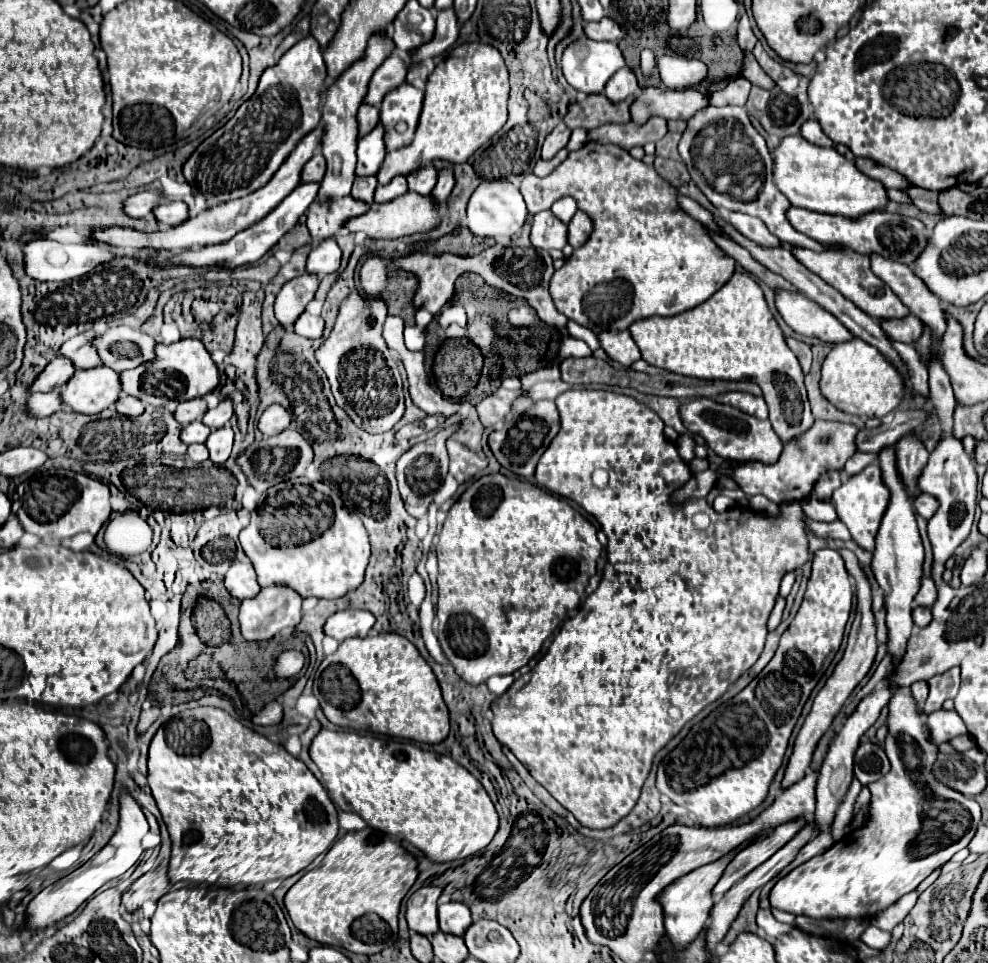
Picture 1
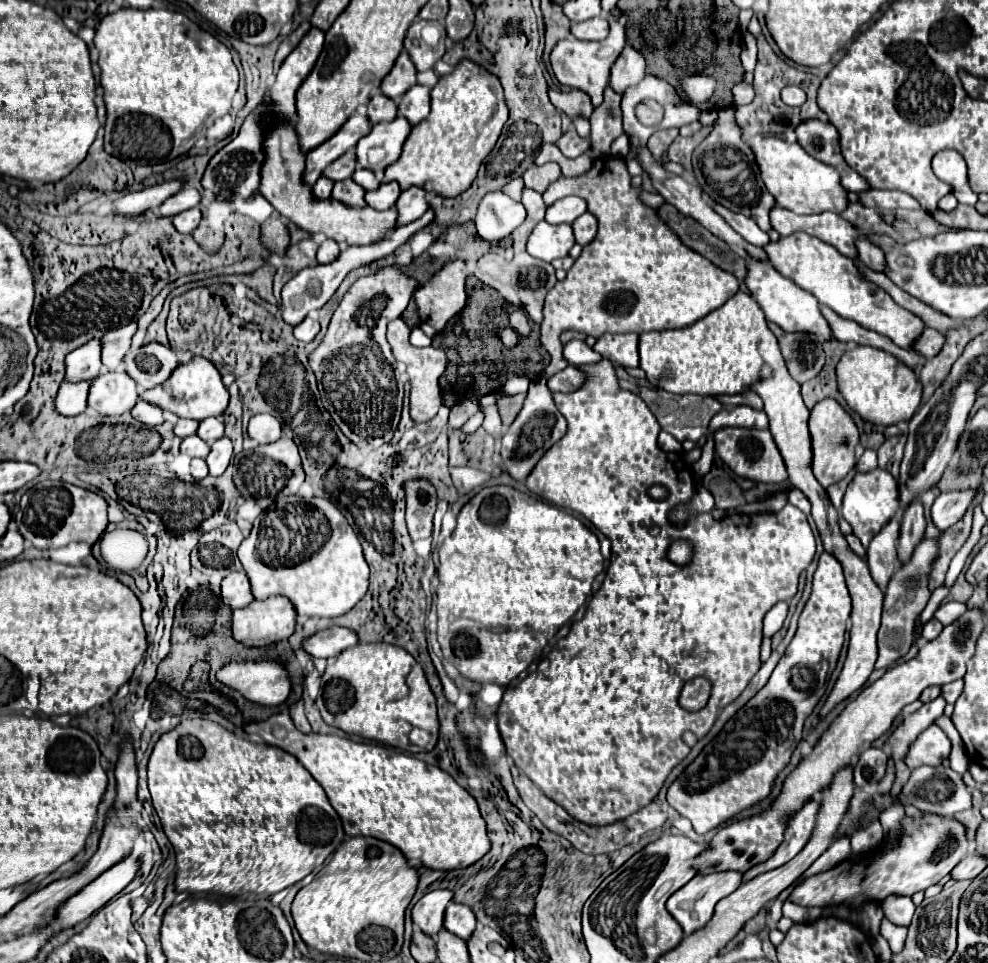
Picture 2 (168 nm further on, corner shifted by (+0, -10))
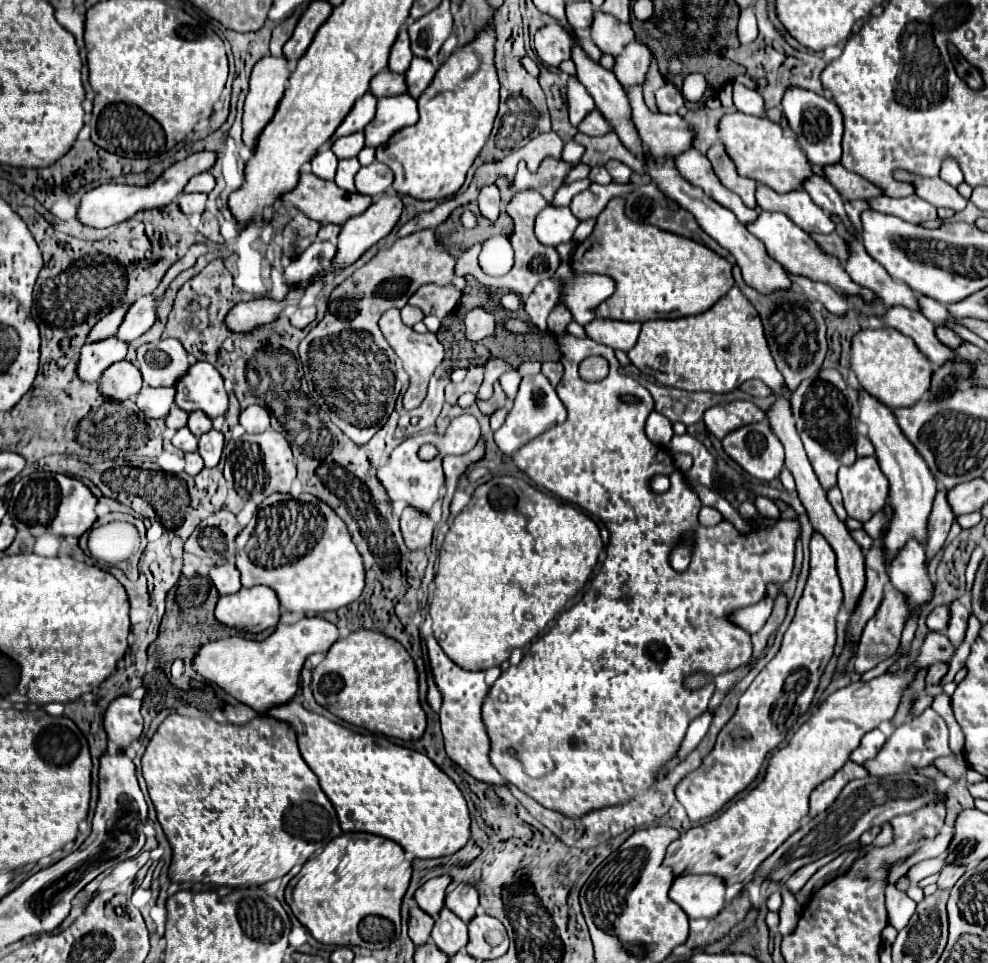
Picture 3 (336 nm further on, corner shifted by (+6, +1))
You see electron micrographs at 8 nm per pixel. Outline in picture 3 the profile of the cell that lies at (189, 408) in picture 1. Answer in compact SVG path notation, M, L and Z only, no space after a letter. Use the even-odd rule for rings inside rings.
M172 405L168 417L166 417L166 427L168 429L182 429L186 427L186 421L188 421L188 413L182 411L178 405Z

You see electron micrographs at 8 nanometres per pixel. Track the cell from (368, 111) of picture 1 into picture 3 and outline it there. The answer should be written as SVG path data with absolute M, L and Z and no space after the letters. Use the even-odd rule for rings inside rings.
M388 69L380 71L372 83L370 83L370 91L376 97L390 97L390 95L398 95L406 91L406 83L404 83L404 75L400 73L392 73Z

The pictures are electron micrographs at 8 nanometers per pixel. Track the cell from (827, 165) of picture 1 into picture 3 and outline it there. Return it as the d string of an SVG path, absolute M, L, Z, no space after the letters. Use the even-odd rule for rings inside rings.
M728 113L718 121L718 133L720 141L724 143L724 149L728 157L732 157L736 169L740 175L750 177L758 183L764 183L772 187L778 193L794 191L802 185L804 179L812 175L810 163L798 143L790 137L784 137L780 125L766 117L746 115L746 113Z

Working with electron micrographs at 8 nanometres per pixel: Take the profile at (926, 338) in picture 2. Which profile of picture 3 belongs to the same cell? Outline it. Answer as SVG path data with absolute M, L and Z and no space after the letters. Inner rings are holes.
M936 327L936 335L938 335L938 339L940 339L944 345L948 345L948 347L952 347L952 349L958 349L958 347L962 345L962 339L960 339L952 329Z

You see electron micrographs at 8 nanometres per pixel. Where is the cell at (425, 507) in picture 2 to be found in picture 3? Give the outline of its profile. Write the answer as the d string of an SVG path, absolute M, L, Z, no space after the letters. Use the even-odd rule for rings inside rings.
M404 509L402 517L400 517L400 531L404 537L404 543L408 549L418 551L424 549L426 545L430 545L432 541L432 519L414 511L414 509Z

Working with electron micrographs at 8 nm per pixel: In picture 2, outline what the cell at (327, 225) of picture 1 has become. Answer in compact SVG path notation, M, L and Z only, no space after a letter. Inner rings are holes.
M354 180L336 182L334 184L334 190L332 190L332 196L334 196L334 200L342 200L342 204L350 204L350 208L352 206L366 208L364 192L362 192L362 188Z

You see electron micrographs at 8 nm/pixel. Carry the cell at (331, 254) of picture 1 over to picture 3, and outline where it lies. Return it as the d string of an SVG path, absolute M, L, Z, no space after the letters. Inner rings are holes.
M326 223L320 227L318 231L318 239L326 239L326 241L334 241L340 233L340 225L334 225L334 223Z

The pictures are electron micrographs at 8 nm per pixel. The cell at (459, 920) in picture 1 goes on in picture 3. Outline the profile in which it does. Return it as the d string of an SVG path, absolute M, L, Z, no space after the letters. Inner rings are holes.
M460 883L458 887L454 887L454 891L446 895L446 907L468 923L476 915L478 891L468 883Z

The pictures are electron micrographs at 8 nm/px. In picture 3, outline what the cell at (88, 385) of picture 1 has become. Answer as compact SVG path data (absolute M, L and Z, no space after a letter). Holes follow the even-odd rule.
M120 361L108 367L100 379L100 393L114 401L126 401L138 395L142 387L142 375L138 367L128 361Z

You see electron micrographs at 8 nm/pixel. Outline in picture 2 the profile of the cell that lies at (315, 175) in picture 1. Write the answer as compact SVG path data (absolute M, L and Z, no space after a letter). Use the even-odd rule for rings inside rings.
M352 150L352 152L342 154L342 156L340 156L338 160L334 160L332 164L328 164L328 166L324 168L322 176L330 178L330 180L334 180L334 182L346 180L346 178L350 178L352 172L354 172L354 164L356 164L356 154L354 154L354 150Z

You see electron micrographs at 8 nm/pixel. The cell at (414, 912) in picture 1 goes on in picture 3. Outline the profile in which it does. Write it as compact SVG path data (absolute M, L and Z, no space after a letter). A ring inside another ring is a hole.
M448 875L434 877L434 879L426 881L414 895L418 905L420 905L420 909L424 909L432 917L436 917L440 913L440 909L444 907L444 895L446 895L446 887L448 887L450 881L452 879Z

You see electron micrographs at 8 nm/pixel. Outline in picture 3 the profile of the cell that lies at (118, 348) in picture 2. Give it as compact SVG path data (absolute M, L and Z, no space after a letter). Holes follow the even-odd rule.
M154 295L136 299L134 305L130 307L130 311L126 313L116 337L122 341L132 341L132 339L138 339L140 335L144 335L156 321L158 303L160 303L160 299Z

